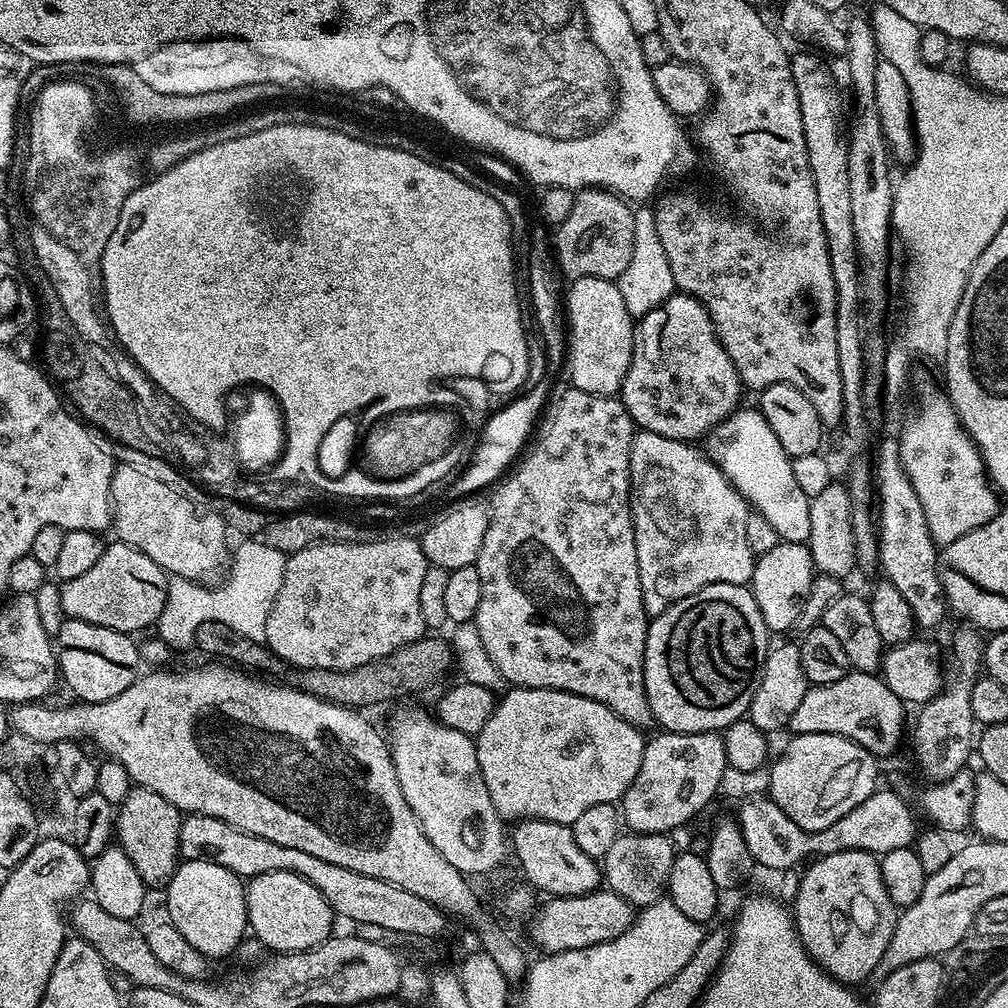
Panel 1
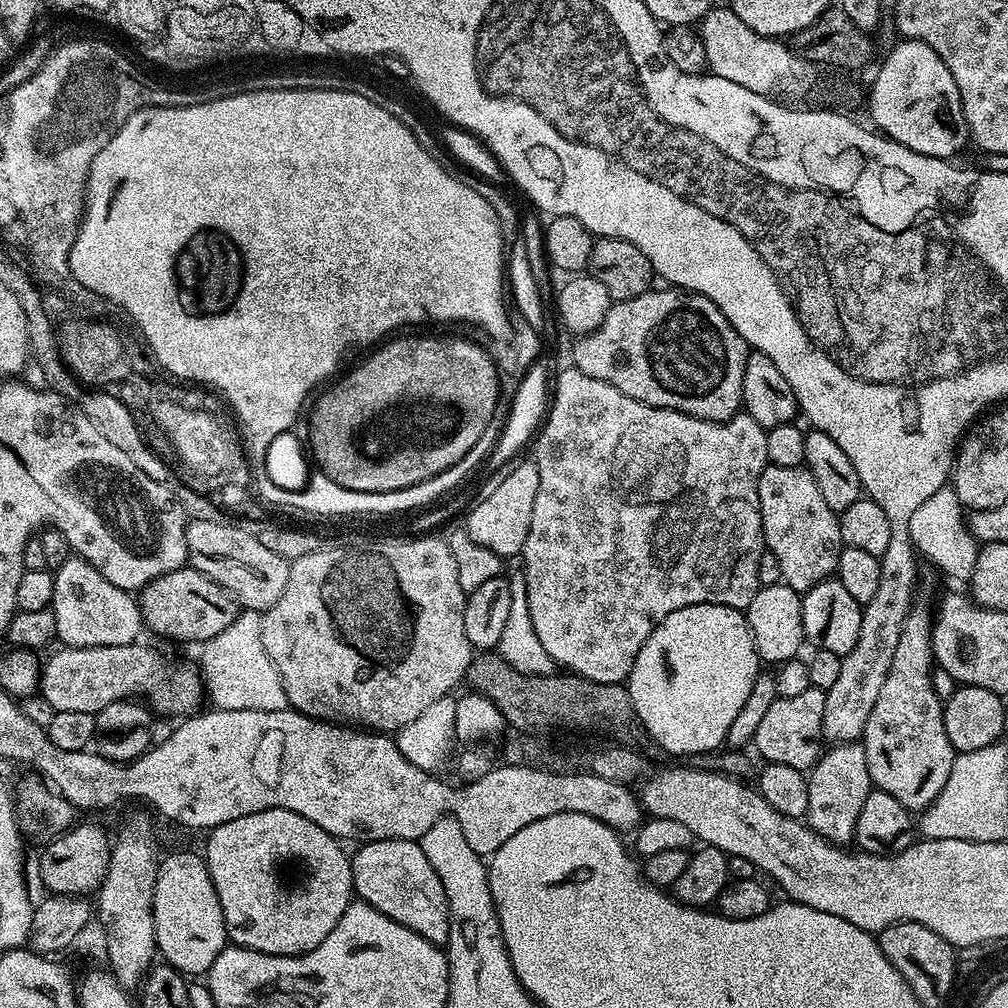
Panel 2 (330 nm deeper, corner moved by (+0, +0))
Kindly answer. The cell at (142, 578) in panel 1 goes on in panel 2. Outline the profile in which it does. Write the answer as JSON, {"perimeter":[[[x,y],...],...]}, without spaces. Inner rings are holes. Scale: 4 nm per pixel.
{"perimeter":[[[185,566],[165,576],[159,576],[138,593],[140,618],[145,629],[169,636],[172,640],[203,642],[222,634],[222,630],[238,615],[234,597],[218,582],[214,582],[198,569]]]}

